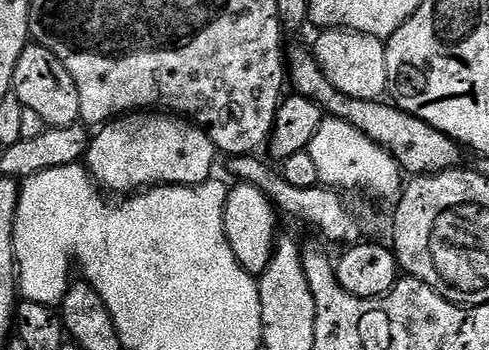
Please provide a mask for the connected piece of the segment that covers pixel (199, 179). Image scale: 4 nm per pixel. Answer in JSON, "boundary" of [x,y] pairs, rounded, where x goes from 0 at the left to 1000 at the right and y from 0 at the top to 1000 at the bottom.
{"boundary":[[[260,323],[235,334],[223,351],[198,366],[200,389],[182,400],[172,474],[184,494],[184,509],[202,537],[225,546],[258,546],[249,551],[280,551],[309,534],[399,534],[417,523],[440,497],[438,406],[421,389],[419,371],[403,351],[366,334],[356,323]]]}

